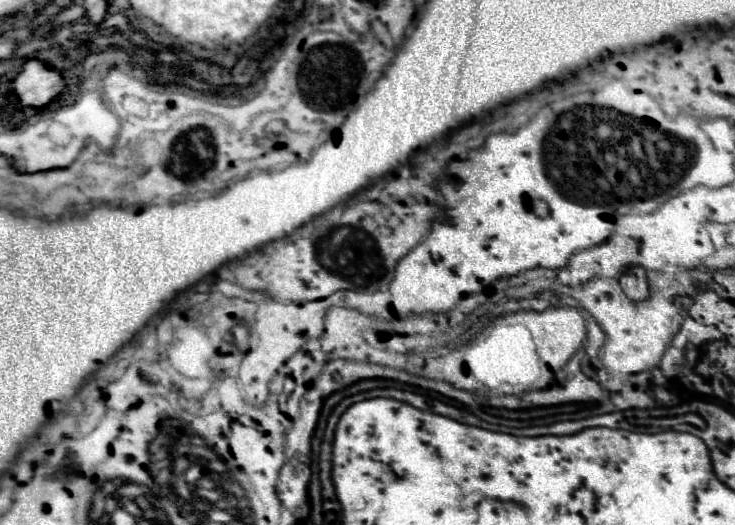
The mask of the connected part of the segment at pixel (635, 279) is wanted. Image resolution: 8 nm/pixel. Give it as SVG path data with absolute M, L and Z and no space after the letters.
M641 266L629 268L629 272L619 278L619 282L621 282L621 288L623 288L625 296L629 296L633 302L641 302L649 296L647 276L645 276L645 270Z

